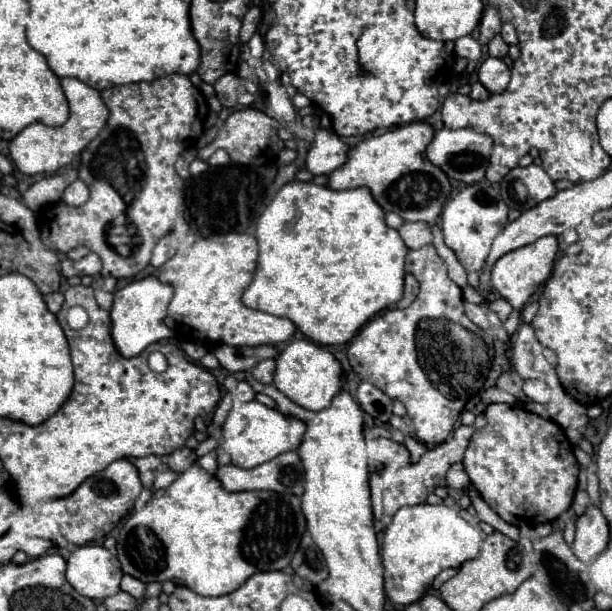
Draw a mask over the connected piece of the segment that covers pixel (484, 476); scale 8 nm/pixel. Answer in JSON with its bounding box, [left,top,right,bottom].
[462,404,578,528]

